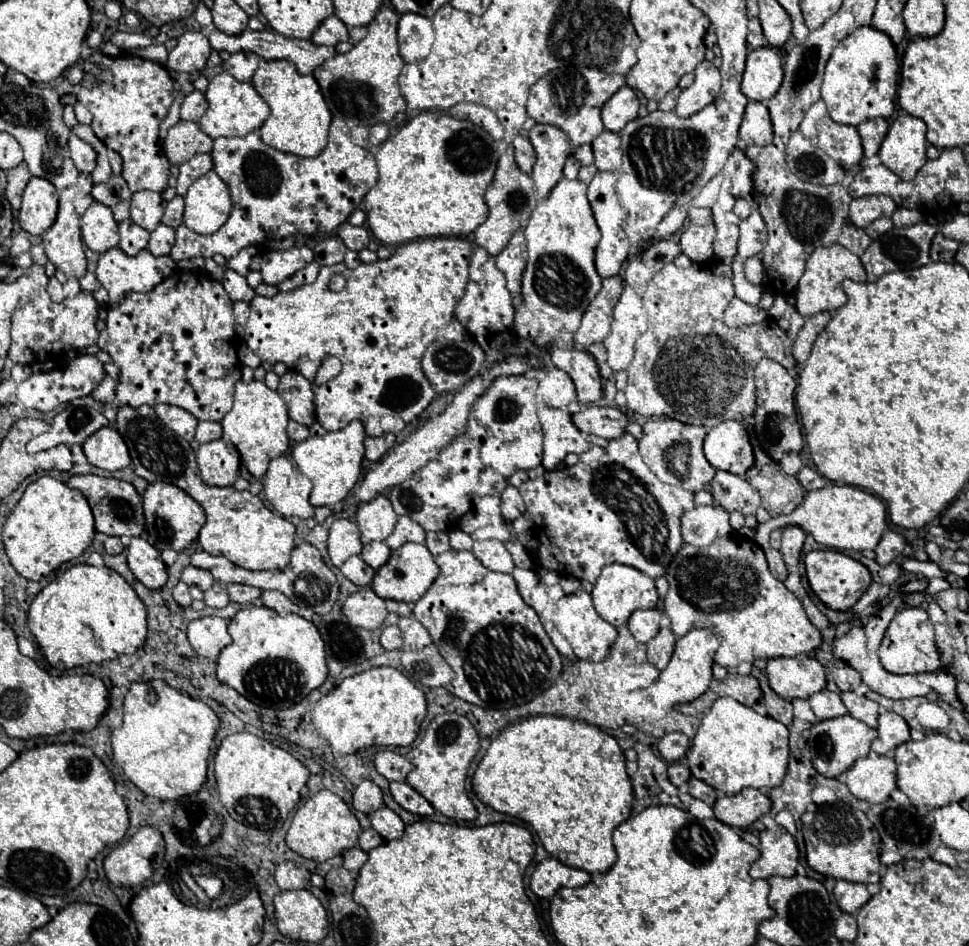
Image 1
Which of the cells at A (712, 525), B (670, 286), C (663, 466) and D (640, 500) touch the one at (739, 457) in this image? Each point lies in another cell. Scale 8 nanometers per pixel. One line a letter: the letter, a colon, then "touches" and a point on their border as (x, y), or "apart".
A: apart
B: touches (723, 421)
C: touches (704, 453)
D: apart

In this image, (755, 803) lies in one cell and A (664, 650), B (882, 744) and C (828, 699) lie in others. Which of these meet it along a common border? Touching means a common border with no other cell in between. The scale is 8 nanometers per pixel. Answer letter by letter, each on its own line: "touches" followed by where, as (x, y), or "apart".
A: apart
B: apart
C: apart

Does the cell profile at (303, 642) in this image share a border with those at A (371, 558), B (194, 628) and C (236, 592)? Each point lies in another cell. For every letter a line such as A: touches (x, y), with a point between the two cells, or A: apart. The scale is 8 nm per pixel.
A: apart
B: touches (225, 646)
C: touches (252, 603)

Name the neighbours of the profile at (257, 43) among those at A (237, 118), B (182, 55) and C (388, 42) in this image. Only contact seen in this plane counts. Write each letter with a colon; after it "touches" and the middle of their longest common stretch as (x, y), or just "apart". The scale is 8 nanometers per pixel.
A: apart
B: touches (209, 42)
C: touches (323, 62)

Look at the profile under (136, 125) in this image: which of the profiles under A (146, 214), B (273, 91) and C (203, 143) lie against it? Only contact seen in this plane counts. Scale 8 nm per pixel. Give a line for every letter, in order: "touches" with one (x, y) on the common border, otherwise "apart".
A: touches (148, 190)
B: apart
C: touches (165, 155)

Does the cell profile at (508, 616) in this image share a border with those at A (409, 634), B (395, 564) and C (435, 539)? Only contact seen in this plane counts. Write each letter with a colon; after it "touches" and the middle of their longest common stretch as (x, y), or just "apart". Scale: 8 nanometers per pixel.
A: touches (423, 627)
B: touches (433, 580)
C: touches (442, 553)

